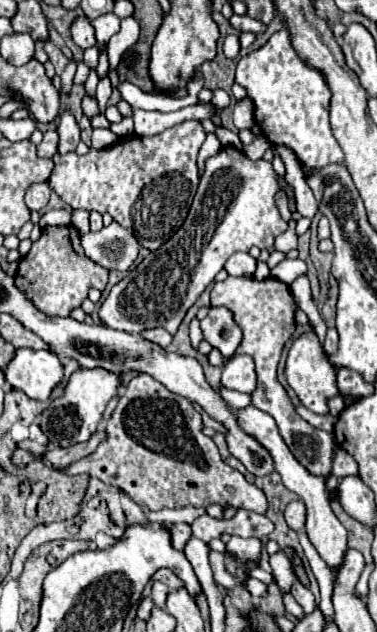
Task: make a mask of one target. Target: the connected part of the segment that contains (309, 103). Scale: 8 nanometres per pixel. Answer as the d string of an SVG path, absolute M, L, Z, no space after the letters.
M288 30L276 32L262 48L242 56L236 68L236 82L244 86L252 98L256 124L272 144L292 148L298 160L310 168L342 162L344 154L328 124L326 104L330 100L330 90L322 74L310 70L298 58L290 44Z

